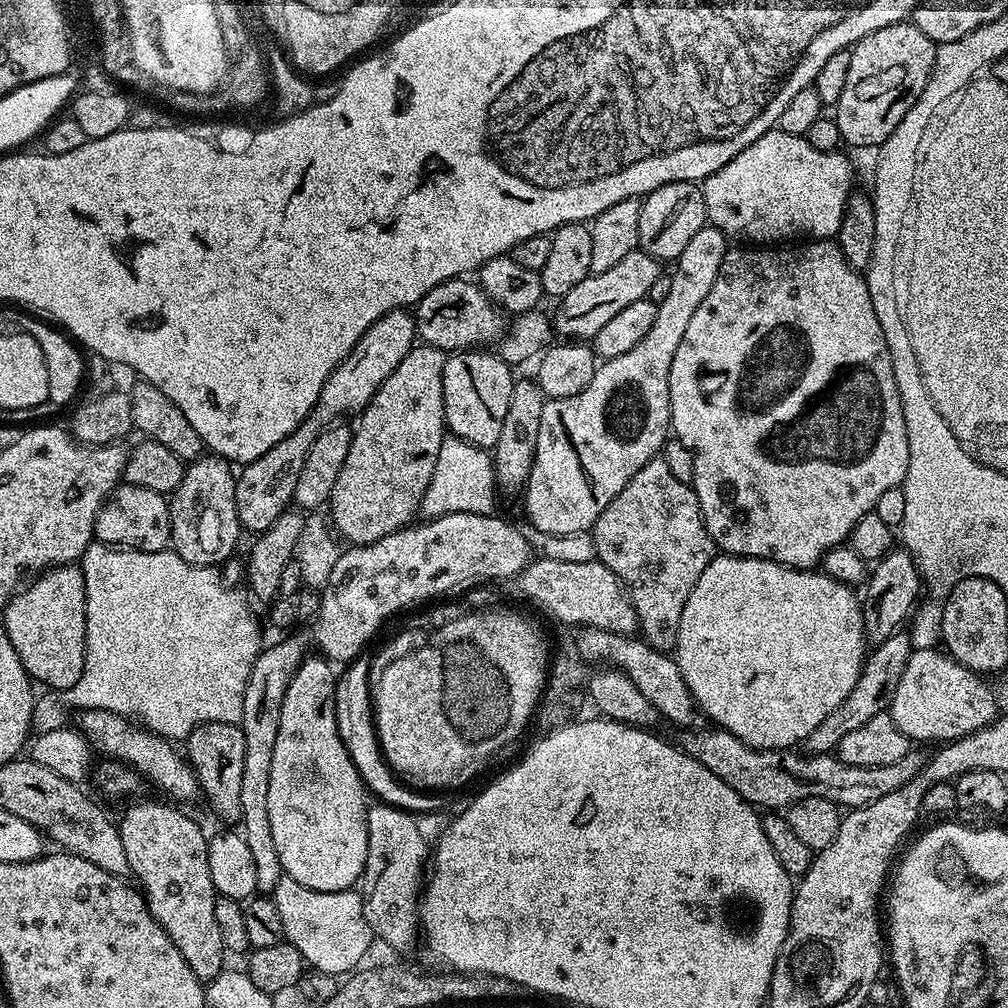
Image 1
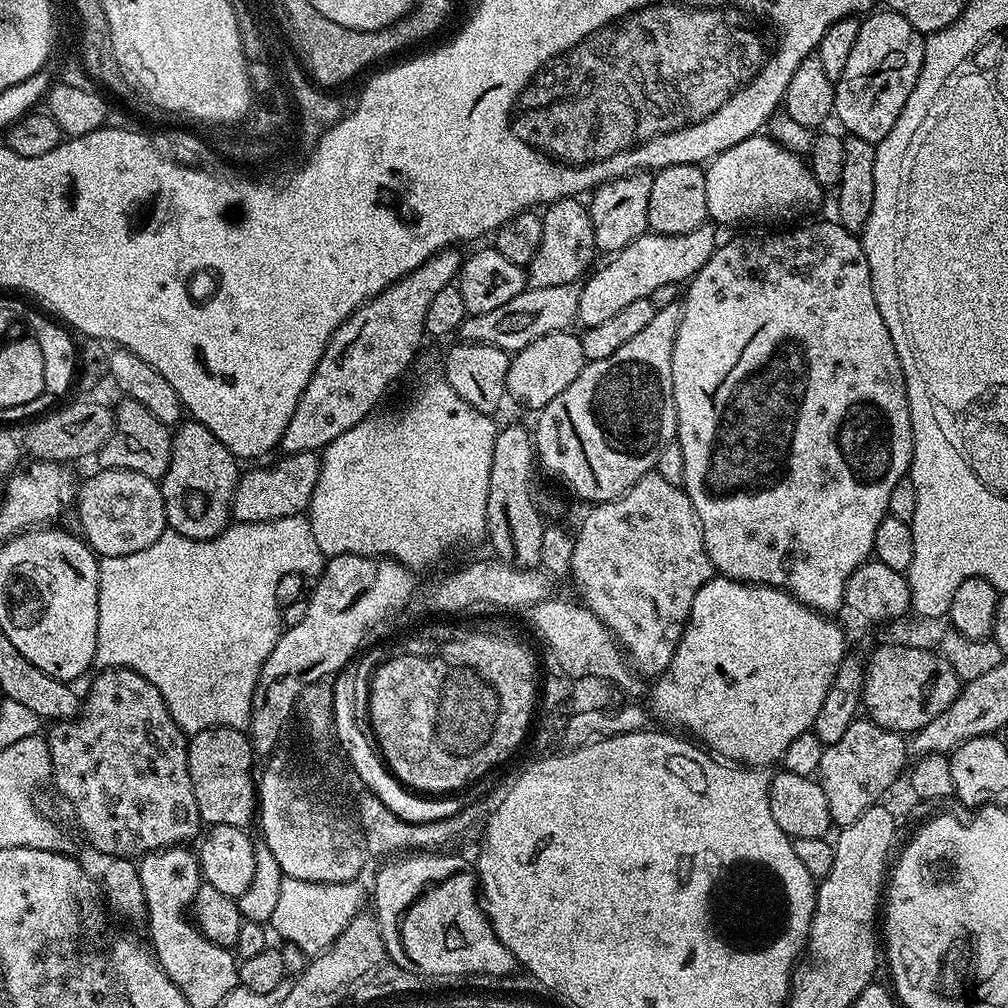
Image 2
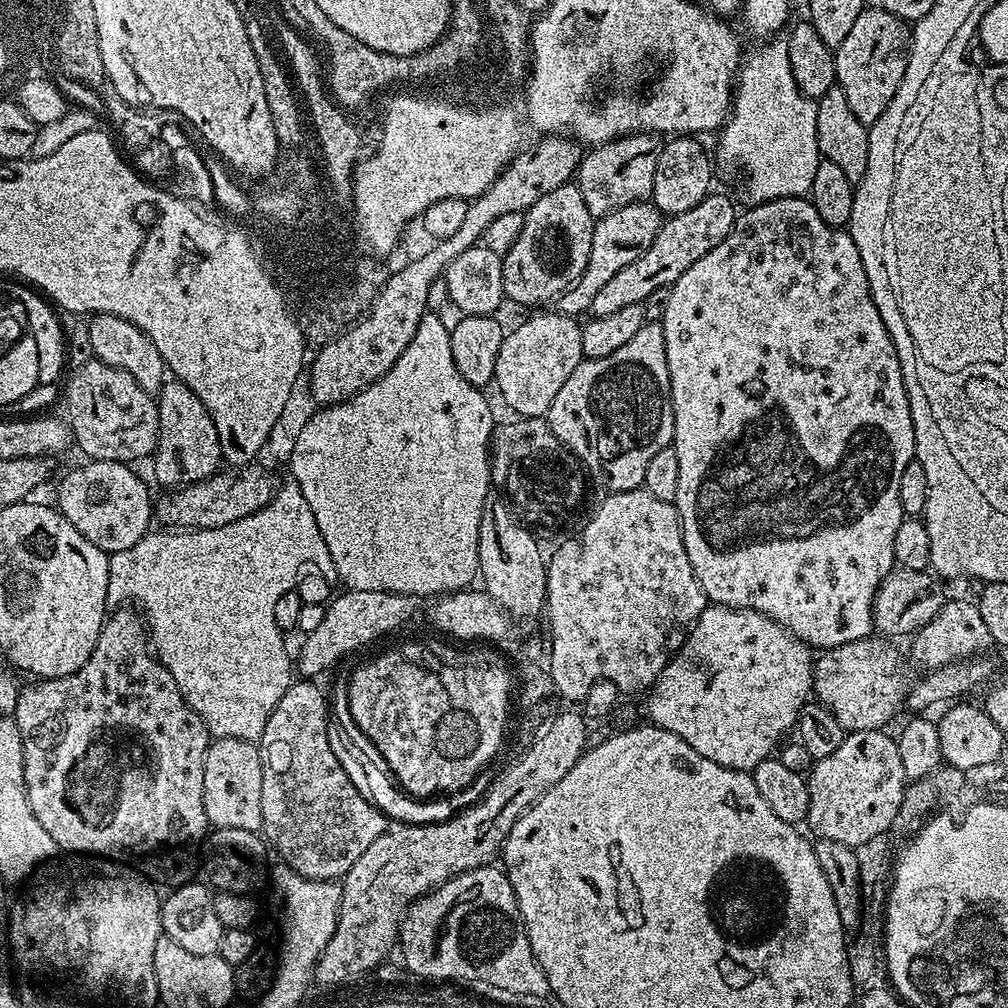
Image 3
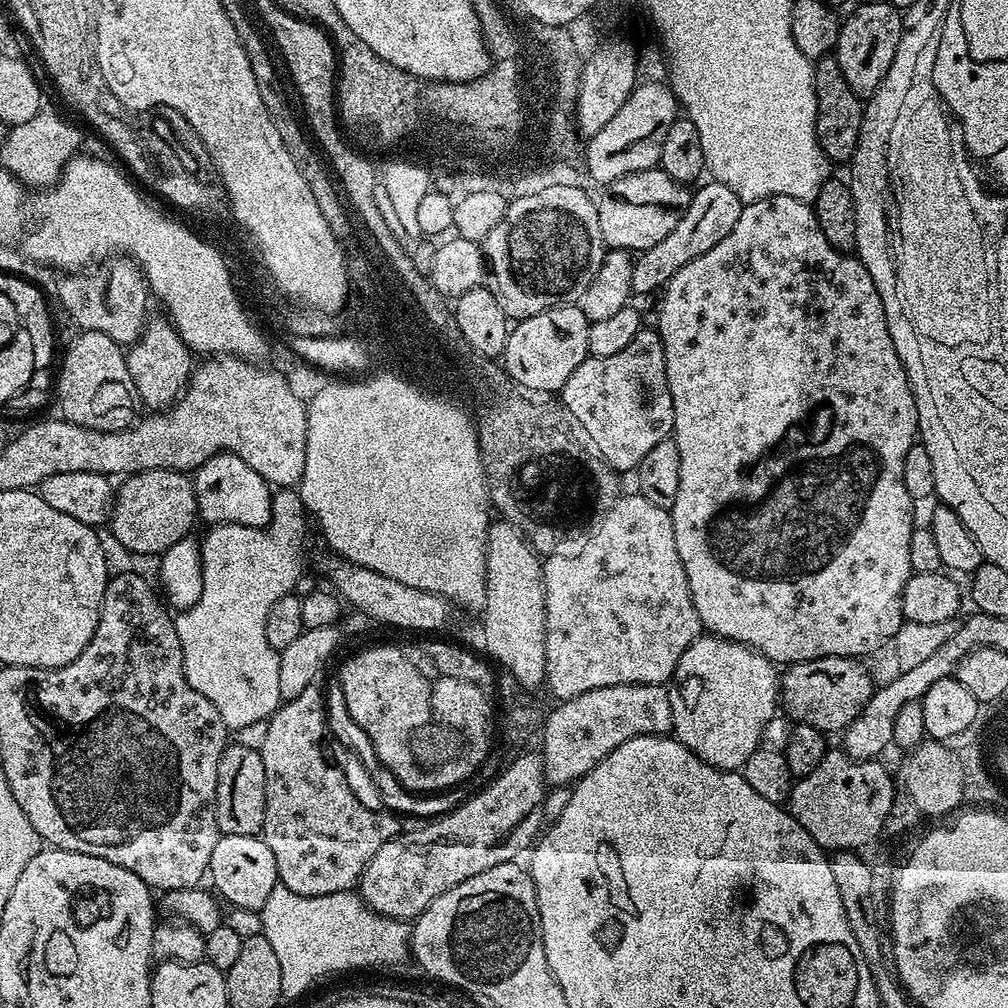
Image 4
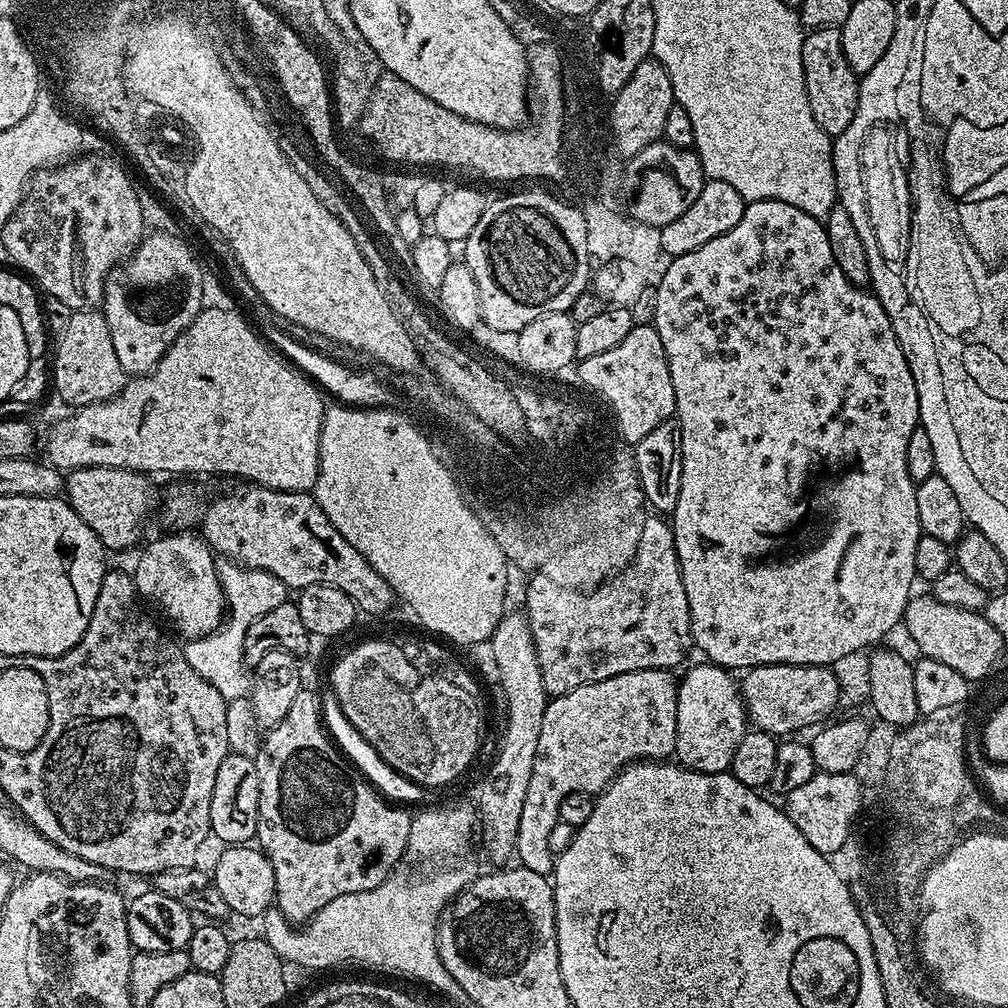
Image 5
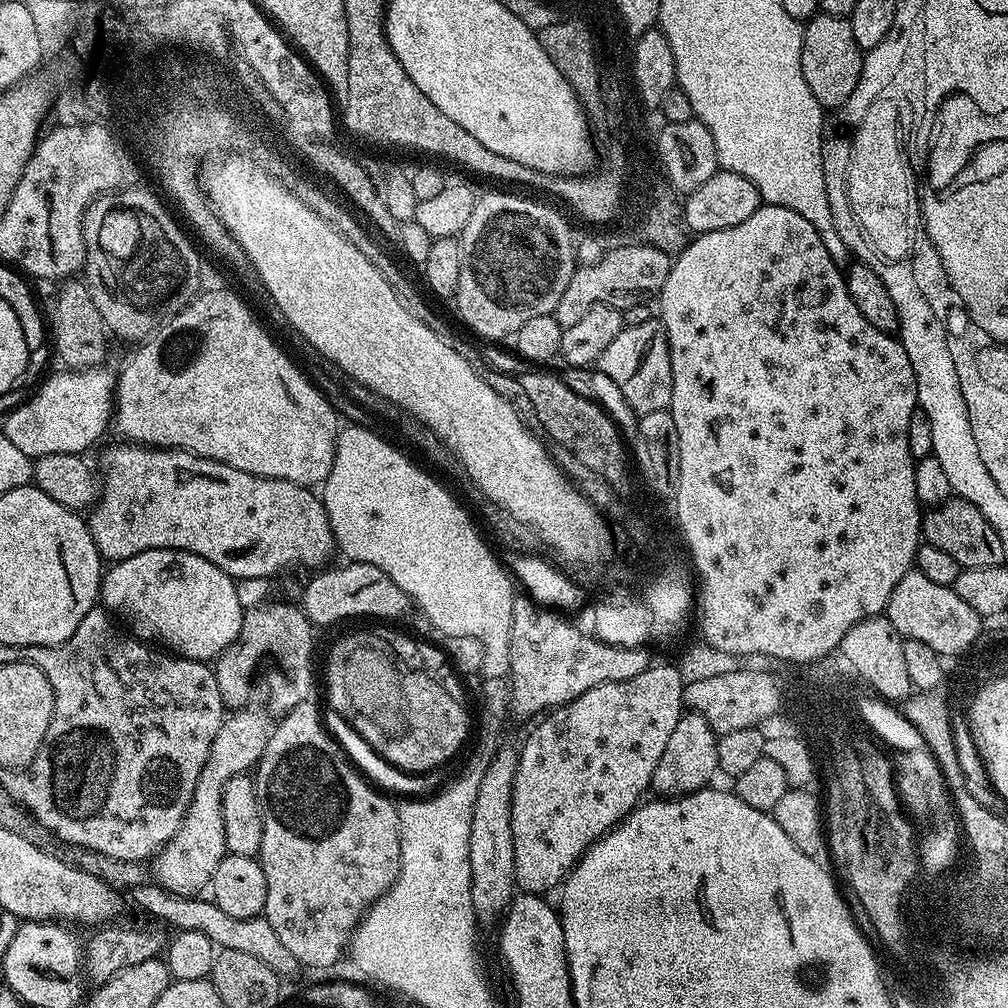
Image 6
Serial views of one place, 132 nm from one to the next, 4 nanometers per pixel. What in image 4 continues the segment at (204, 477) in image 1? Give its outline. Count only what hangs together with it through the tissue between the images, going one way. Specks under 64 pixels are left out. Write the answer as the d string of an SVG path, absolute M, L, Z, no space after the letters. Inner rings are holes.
M167 318L149 319L135 344L127 349L126 355L130 378L134 378L134 390L139 403L143 407L145 404L148 410L164 410L175 404L187 388L194 371L192 349L184 345L180 335L172 327L171 320Z

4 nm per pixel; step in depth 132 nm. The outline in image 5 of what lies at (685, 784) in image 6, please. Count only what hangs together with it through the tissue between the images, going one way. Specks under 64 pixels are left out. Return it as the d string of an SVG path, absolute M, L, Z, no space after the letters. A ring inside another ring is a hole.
M703 662L696 664L683 677L678 680L676 697L678 698L678 718L676 719L676 750L675 759L684 767L695 772L714 774L715 772L727 772L731 766L731 760L742 742L744 733L749 731L750 721L744 710L743 697L738 689L738 680L729 669L720 667L719 664Z

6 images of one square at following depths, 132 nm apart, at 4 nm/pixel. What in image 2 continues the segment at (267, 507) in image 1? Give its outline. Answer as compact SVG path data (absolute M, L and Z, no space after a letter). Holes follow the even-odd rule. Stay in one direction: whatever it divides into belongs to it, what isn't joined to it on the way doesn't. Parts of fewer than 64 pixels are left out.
M459 247L443 248L435 252L422 266L418 266L410 274L406 274L401 280L395 280L386 290L382 290L377 296L372 297L356 311L346 318L334 330L302 398L298 398L298 406L294 406L294 418L290 418L290 426L282 434L278 448L281 453L294 452L319 453L338 434L346 434L358 422L369 419L376 408L376 403L388 392L388 387L407 370L420 348L420 343L426 340L424 323L426 322L426 310L430 310L430 301L438 290L446 290L459 277L462 263L462 252Z

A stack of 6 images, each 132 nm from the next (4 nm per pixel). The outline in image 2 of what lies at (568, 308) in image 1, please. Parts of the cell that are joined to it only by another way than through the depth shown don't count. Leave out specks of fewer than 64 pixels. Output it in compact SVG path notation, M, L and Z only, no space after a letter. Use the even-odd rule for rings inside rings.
M705 222L686 234L663 236L649 231L630 242L630 246L626 246L609 259L612 260L609 264L602 265L600 269L597 267L583 281L578 298L579 323L584 328L598 326L598 322L606 322L606 318L618 314L618 310L623 310L630 302L638 302L638 298L655 297L655 292L667 284L683 285L691 280L716 253L718 239L716 240L715 230L717 231L711 223Z

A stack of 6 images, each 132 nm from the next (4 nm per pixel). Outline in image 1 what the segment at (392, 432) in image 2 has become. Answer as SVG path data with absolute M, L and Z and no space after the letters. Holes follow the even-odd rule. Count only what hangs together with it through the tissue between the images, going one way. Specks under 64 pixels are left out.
M445 438L442 450L438 450L434 478L430 478L430 486L420 503L420 512L428 518L451 512L488 514L493 511L492 498L496 495L496 487L494 460L485 449L475 448L470 442L459 438Z

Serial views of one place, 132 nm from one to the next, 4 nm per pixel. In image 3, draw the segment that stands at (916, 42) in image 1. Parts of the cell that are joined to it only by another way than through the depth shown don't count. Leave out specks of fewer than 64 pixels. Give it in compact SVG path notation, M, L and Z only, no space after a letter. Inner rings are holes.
M866 6L858 14L848 37L835 48L837 85L846 94L850 110L864 124L872 124L890 106L890 98L894 98L902 74L906 74L909 39L910 28L902 17Z

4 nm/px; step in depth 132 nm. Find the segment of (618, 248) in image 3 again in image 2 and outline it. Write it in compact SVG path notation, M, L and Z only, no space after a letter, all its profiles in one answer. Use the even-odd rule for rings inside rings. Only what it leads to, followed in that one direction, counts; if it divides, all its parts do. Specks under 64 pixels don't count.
M579 283L549 288L525 287L522 294L510 298L510 302L489 310L487 314L465 315L458 329L459 339L465 344L498 346L506 353L515 354L546 334L569 331L572 323L575 325L578 320L580 287Z

